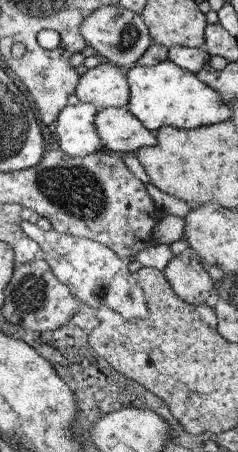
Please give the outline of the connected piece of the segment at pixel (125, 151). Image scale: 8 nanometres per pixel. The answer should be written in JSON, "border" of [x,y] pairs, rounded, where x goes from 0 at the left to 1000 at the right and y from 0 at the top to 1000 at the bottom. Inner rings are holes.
{"border":[[[517,237],[416,241],[399,277],[437,332],[513,345],[571,341],[584,327],[655,321],[655,294],[622,288],[546,246]]]}

